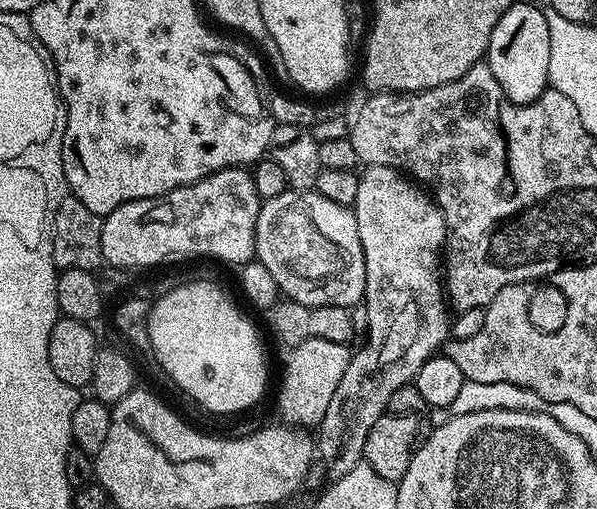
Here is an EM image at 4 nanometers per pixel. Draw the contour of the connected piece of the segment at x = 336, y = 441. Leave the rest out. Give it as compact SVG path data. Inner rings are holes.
M369 165L359 174L354 210L366 257L364 306L366 305L366 321L370 324L370 342L359 353L357 350L351 356L348 371L344 371L343 385L336 387L336 395L332 395L328 411L324 411L324 419L317 430L319 438L317 437L316 441L320 457L330 457L330 453L334 453L334 465L342 469L342 477L348 475L352 467L363 464L364 442L368 440L368 431L372 423L376 423L376 419L380 419L382 414L387 412L392 391L411 384L420 367L424 367L428 358L435 356L448 337L448 305L442 288L446 218L437 202L424 192L426 191L417 182L390 165ZM349 385L354 394L350 401L346 401Z

